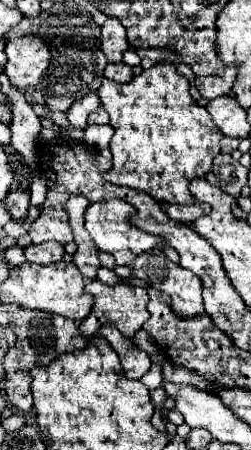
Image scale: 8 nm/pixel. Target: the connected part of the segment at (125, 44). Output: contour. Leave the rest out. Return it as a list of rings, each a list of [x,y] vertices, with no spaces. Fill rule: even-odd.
[[[108,18],[106,24],[102,26],[102,52],[112,64],[122,62],[122,54],[130,50],[130,42],[126,40],[126,30],[116,18]]]

